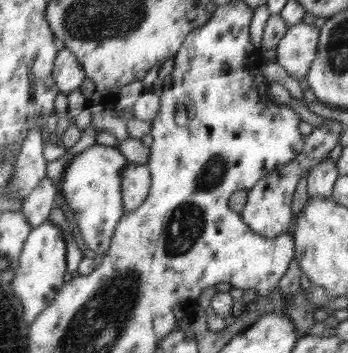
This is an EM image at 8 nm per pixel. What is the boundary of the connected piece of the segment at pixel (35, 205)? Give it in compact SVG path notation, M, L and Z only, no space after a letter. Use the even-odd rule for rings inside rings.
M45 177L23 200L20 212L25 216L31 229L48 221L52 208L56 205L57 181Z

